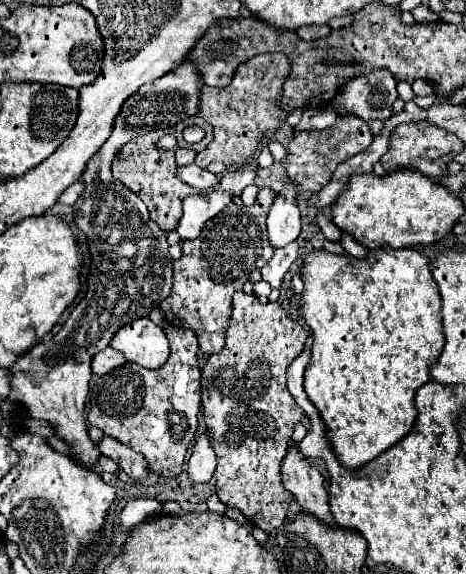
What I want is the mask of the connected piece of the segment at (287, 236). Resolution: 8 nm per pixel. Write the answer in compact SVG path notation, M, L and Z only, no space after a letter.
M284 181L282 191L276 193L268 213L268 235L274 249L292 243L300 235L300 211L298 211L298 187L292 181Z

